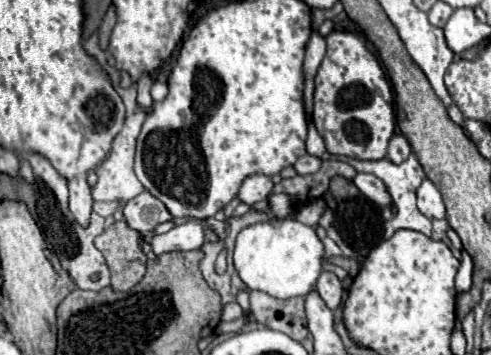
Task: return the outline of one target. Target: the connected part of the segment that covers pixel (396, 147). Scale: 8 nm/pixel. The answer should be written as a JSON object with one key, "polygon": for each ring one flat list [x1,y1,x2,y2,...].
{"polygon":[[394,135,392,139,390,139,390,145,388,145,388,159,392,161,392,163,402,163,402,161,406,161,408,159,408,155,412,153,412,149,410,149,410,143,406,141,406,137,404,135]]}

